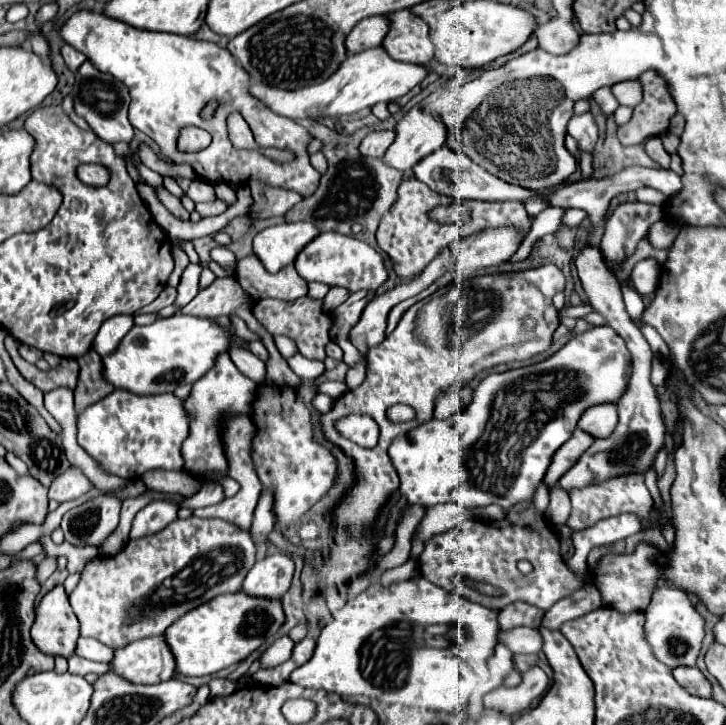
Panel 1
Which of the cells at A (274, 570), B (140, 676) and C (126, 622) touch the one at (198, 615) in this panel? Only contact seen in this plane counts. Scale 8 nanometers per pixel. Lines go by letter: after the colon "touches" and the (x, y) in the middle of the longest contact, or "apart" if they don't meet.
A: touches (259, 597)
B: touches (171, 653)
C: touches (199, 606)

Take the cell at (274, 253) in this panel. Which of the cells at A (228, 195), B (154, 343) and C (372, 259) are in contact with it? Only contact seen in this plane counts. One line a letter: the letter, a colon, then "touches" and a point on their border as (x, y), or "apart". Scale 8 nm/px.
A: apart
B: apart
C: touches (305, 246)

